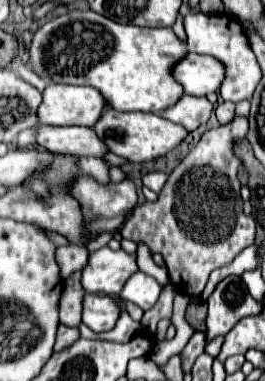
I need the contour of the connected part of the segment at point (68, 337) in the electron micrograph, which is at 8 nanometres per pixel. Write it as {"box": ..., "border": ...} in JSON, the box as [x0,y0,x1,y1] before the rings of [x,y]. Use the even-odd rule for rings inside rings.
{"box":[54,325,80,351],"border":[[[60,325],[60,327],[58,327],[58,339],[56,339],[54,351],[60,351],[60,349],[64,349],[64,347],[70,347],[70,345],[76,343],[78,339],[80,339],[78,327],[66,327],[66,325]]]}

